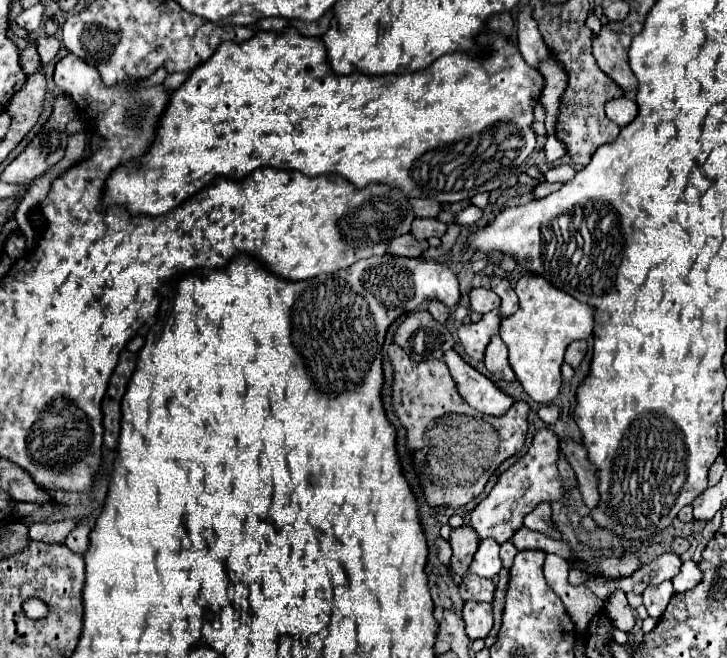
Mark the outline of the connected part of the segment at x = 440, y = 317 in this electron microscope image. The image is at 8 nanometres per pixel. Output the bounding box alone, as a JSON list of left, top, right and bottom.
[428,300,448,322]

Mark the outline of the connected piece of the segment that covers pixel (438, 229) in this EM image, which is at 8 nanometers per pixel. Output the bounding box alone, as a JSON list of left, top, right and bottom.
[410,218,446,240]

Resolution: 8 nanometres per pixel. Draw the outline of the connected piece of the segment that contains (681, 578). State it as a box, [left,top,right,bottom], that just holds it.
[672,560,702,592]

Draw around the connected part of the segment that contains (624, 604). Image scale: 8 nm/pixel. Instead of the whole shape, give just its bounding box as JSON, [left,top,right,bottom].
[606,590,634,632]

